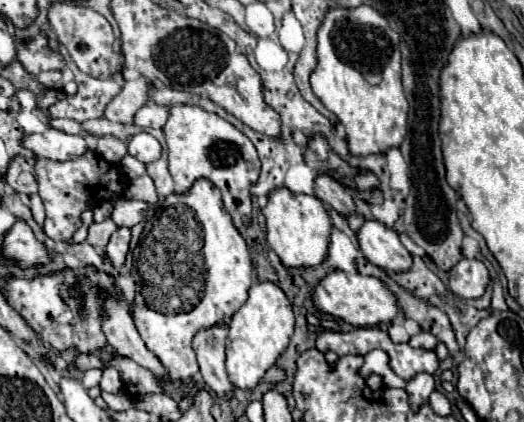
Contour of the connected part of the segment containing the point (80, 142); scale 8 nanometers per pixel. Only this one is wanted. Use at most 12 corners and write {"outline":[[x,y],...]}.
{"outline":[[49,128],[21,140],[37,158],[71,160],[87,150],[83,136]]}

